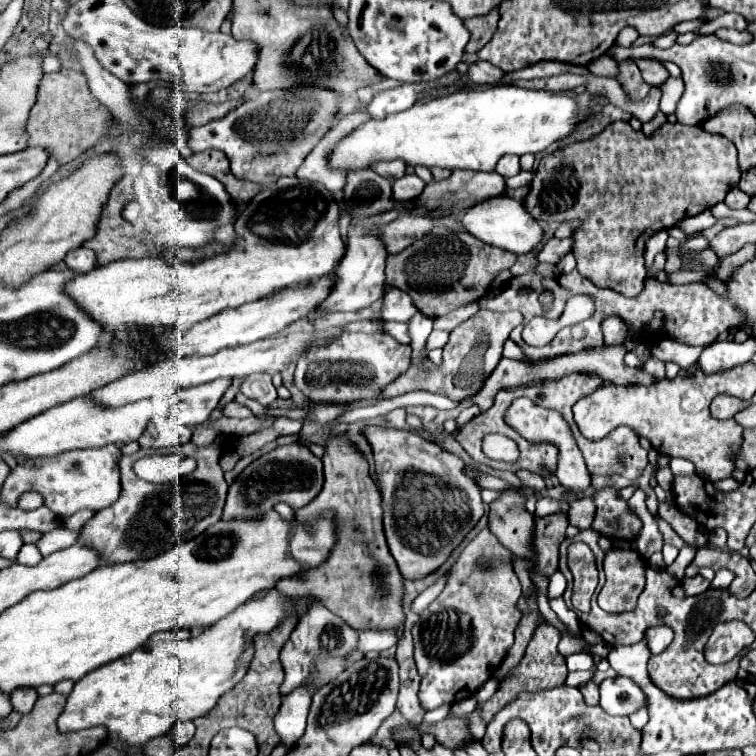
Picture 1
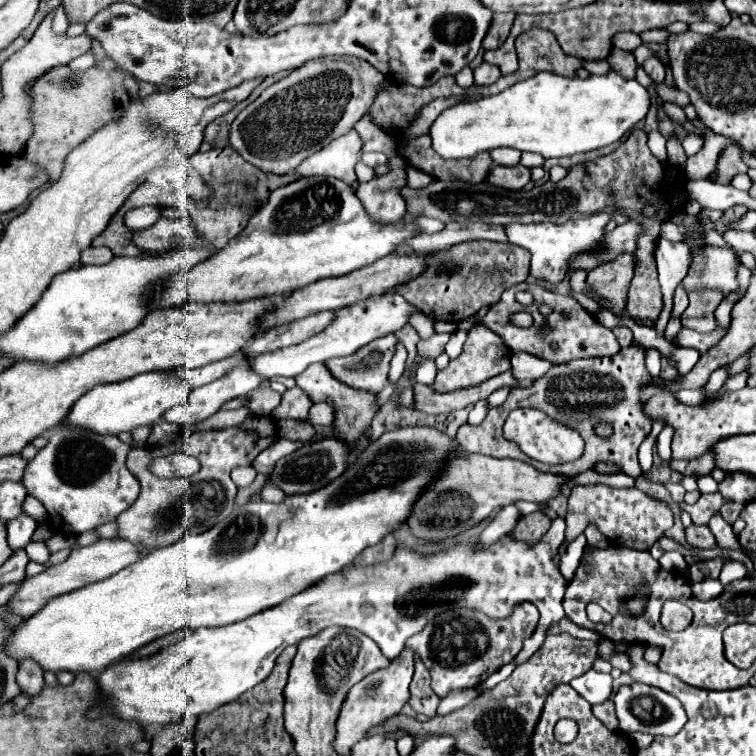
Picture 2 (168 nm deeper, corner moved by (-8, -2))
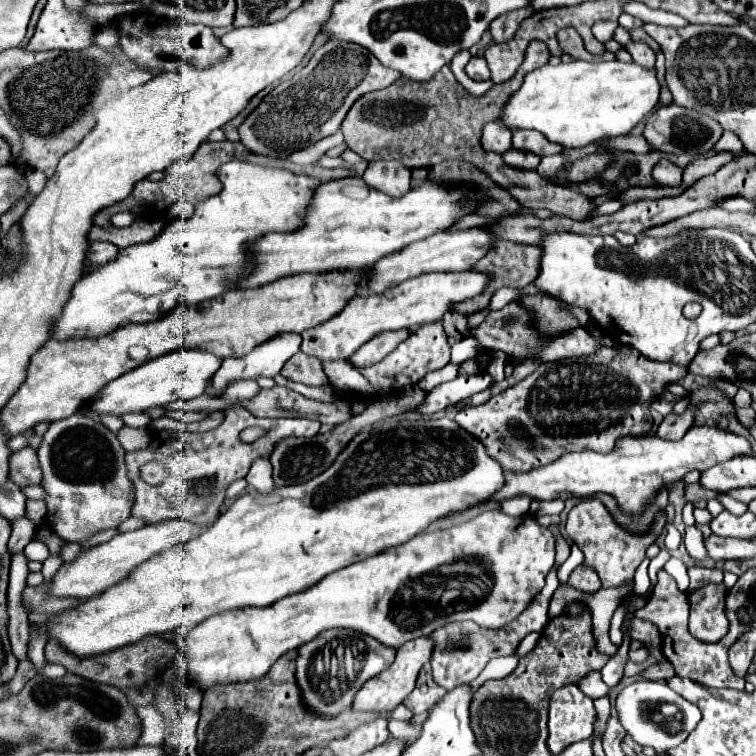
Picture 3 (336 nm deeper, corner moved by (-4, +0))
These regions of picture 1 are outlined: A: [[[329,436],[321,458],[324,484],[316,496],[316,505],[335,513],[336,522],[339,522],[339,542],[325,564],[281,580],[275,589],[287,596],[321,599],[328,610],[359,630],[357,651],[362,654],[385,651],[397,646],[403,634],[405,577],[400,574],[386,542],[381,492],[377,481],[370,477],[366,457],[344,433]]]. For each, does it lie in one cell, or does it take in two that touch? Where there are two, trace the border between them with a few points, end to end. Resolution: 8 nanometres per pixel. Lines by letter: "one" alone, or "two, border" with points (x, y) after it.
A: two, border (359, 630), (367, 628), (387, 629), (392, 627), (398, 638)

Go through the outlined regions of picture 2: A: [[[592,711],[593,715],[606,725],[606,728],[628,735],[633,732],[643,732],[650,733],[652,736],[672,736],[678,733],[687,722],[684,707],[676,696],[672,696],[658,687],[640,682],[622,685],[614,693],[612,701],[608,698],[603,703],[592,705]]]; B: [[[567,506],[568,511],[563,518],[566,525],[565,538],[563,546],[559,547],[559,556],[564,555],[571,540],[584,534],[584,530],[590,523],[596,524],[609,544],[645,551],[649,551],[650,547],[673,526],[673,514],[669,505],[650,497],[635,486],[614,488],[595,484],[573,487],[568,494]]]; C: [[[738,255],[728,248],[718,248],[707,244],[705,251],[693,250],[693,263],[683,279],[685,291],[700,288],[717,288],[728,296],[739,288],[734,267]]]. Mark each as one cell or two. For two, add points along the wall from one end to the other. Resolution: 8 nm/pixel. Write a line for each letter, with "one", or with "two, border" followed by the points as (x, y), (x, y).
A: two, border (613, 700), (616, 715), (618, 730)
B: one
C: one

